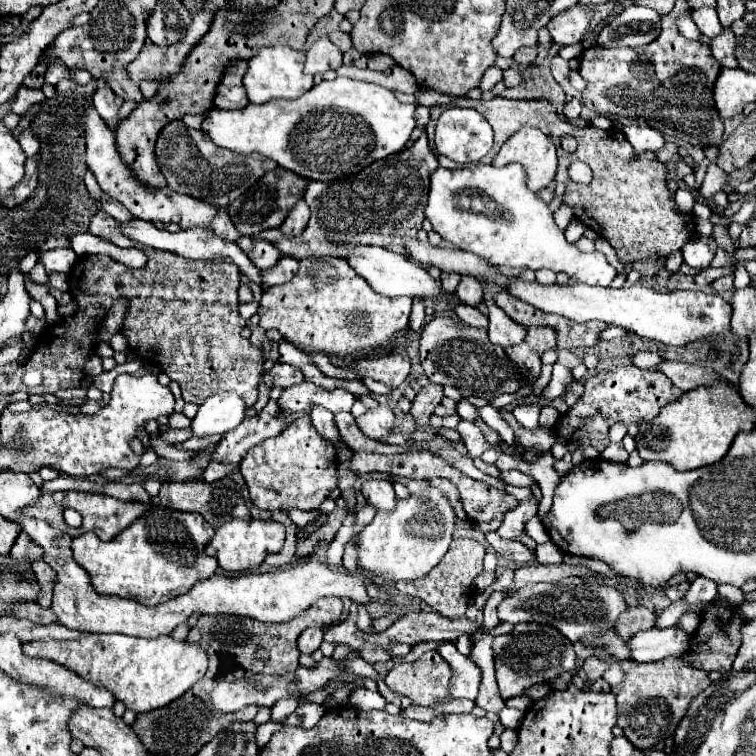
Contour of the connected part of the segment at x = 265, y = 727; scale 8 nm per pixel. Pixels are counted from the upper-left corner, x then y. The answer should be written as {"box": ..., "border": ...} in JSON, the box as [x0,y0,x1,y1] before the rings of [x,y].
{"box":[256,721,274,749],"border":[[[269,721],[262,724],[257,729],[256,740],[259,748],[261,749],[271,739],[270,736],[274,733],[274,722]]]}

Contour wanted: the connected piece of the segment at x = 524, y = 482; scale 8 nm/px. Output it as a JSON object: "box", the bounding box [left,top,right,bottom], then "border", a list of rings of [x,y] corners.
{"box":[500,470,532,487],"border":[[[517,470],[501,472],[500,477],[508,484],[516,486],[516,487],[531,487],[532,486],[532,478],[529,476],[525,476],[524,473],[519,472]]]}

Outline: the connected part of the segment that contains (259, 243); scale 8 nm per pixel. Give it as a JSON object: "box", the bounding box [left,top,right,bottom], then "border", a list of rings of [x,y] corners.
{"box":[249,240,281,270],"border":[[[255,240],[255,246],[253,250],[249,252],[249,258],[251,262],[259,268],[259,270],[269,270],[271,266],[275,266],[281,258],[281,252],[271,244],[271,242],[265,242],[265,240]]]}

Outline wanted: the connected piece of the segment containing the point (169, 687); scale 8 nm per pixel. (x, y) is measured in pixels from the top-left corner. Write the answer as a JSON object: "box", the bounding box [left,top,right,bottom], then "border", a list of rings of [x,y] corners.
{"box":[23,634,207,712],"border":[[[85,634],[79,640],[39,640],[23,644],[23,654],[31,658],[45,658],[53,660],[67,670],[83,676],[83,680],[93,682],[99,688],[107,688],[117,700],[121,700],[129,710],[133,712],[149,712],[155,708],[161,708],[173,700],[177,700],[181,694],[185,694],[197,680],[203,678],[207,670],[207,654],[197,646],[185,642],[177,642],[171,636],[159,636],[159,638],[135,638],[135,636],[123,636],[123,634]]]}

